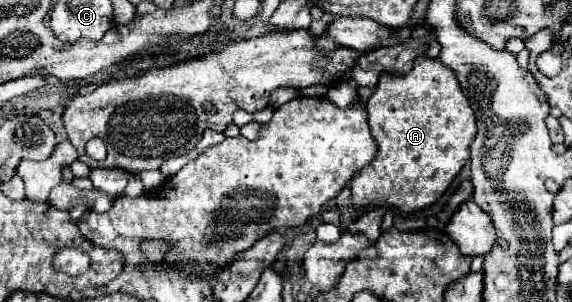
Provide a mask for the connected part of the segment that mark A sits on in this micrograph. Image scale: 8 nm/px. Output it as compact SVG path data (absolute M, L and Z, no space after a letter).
M423 55L415 59L415 67L407 75L381 73L377 87L367 101L367 113L371 135L377 141L377 155L351 179L351 203L355 207L387 205L397 207L403 213L433 205L447 191L461 167L469 161L469 147L477 135L473 109L459 87L455 71L447 69L447 65L443 65L439 59Z

